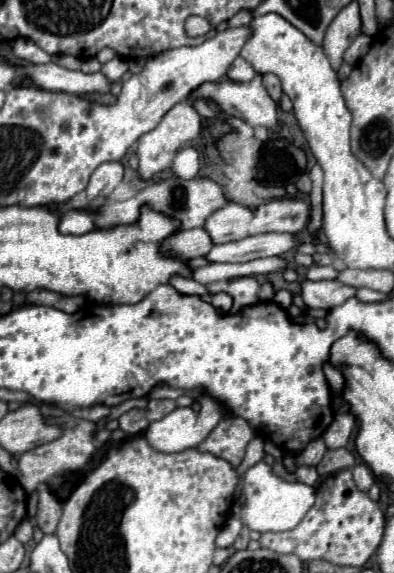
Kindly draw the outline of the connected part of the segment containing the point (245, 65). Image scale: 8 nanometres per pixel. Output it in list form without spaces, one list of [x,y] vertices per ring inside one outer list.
[[[236,57],[236,61],[228,69],[228,79],[232,79],[232,81],[250,81],[252,77],[256,77],[256,71],[252,69],[252,65],[248,61],[244,61],[242,57]]]

